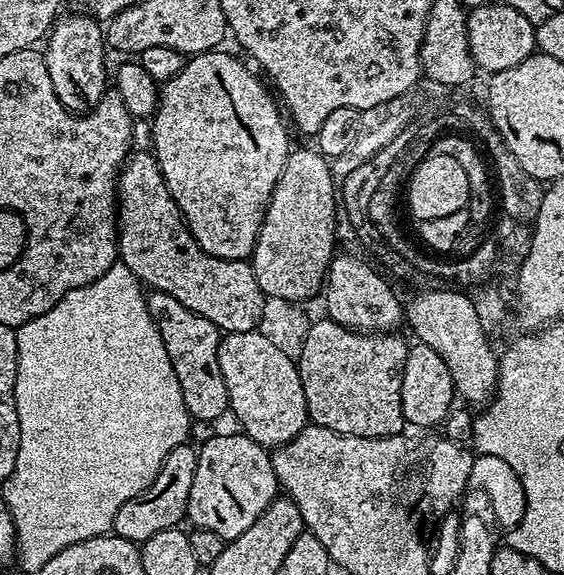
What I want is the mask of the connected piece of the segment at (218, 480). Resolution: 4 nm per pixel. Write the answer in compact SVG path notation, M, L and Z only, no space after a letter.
M241 431L235 433L219 432L212 439L201 442L198 449L198 462L196 463L196 479L192 479L192 495L188 495L186 517L189 524L195 529L216 531L226 541L236 539L264 515L266 508L279 496L280 486L276 479L276 471L270 462L270 453L263 446L254 442Z

